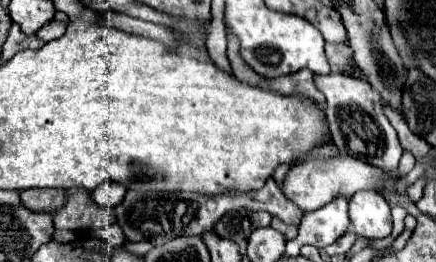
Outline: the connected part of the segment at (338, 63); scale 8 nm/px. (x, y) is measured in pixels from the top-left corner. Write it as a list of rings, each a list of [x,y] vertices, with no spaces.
[[[325,43],[325,53],[326,57],[328,57],[328,62],[334,69],[344,69],[346,73],[350,73],[352,77],[360,77],[360,71],[358,69],[348,69],[346,67],[346,63],[354,57],[352,55],[352,49],[350,49],[350,45],[342,45],[342,51],[338,51],[338,47],[334,47],[334,44]]]

